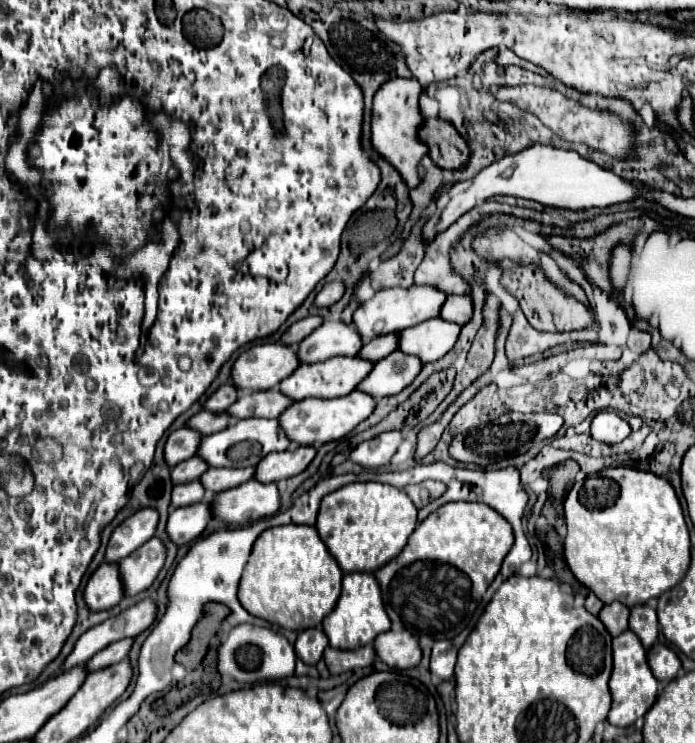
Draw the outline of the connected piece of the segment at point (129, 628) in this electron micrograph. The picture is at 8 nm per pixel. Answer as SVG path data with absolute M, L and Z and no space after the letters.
M143 599L137 605L119 613L117 617L109 617L107 621L91 627L77 639L73 651L63 661L61 671L87 663L95 653L99 653L101 649L105 649L107 645L115 641L137 637L141 631L145 631L155 621L155 613L157 613L155 601Z

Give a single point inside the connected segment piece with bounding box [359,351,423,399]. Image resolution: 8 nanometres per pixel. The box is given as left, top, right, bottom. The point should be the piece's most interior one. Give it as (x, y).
(397, 370)

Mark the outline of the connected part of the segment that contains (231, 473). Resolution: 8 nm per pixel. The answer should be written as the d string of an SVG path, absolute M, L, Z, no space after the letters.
M247 467L247 469L207 469L207 473L203 473L203 477L199 477L201 485L209 491L209 493L219 493L231 487L237 487L249 479L253 479L255 467Z

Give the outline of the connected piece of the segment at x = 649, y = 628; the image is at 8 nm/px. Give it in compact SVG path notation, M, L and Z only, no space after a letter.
M637 605L631 607L629 615L629 629L639 637L641 645L649 649L657 635L659 635L659 623L657 623L657 613L649 605Z

